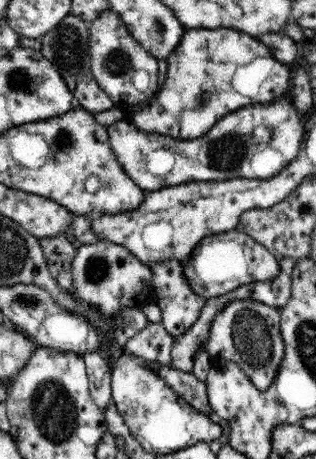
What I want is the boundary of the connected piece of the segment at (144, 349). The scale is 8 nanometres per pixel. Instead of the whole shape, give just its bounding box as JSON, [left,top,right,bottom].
[125,322,174,367]

